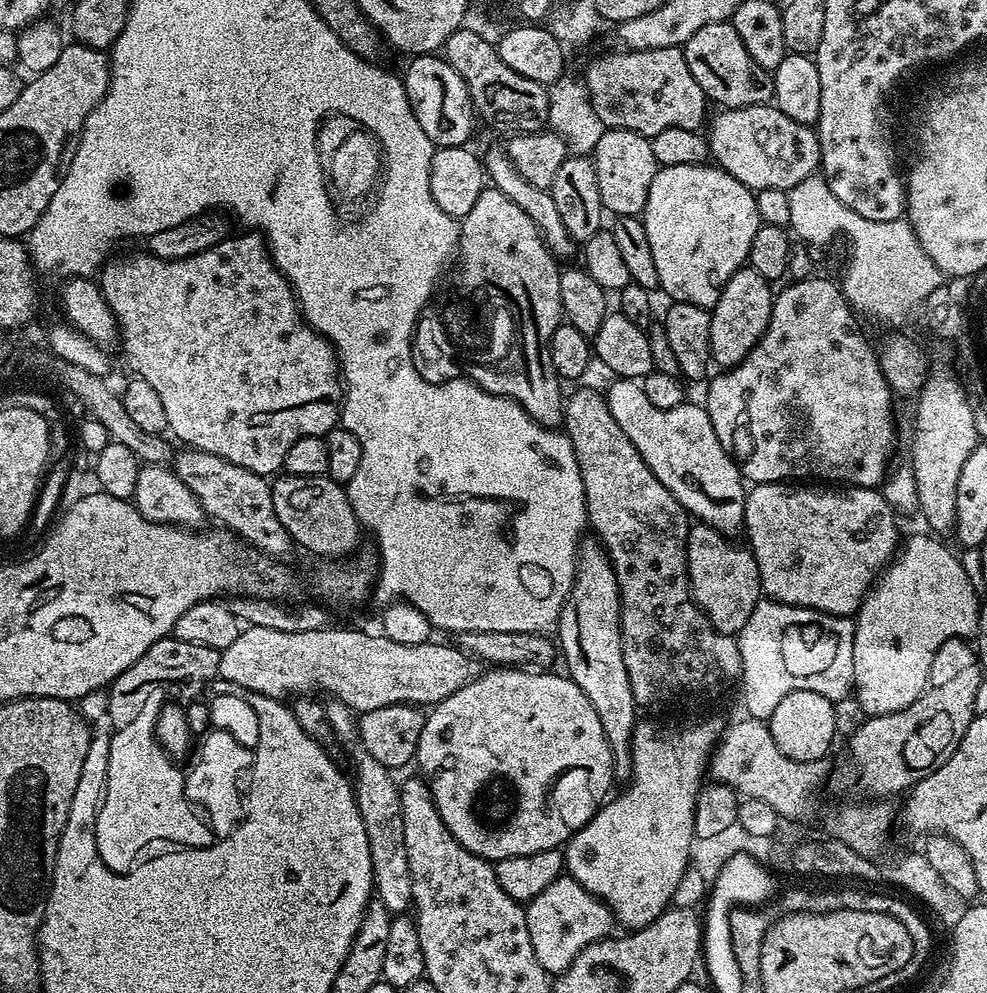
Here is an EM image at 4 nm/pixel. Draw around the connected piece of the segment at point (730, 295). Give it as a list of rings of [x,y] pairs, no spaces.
[[[750,266],[739,268],[726,282],[718,302],[710,310],[710,350],[712,360],[720,363],[721,369],[735,368],[742,363],[762,338],[770,322],[773,299],[773,285]]]

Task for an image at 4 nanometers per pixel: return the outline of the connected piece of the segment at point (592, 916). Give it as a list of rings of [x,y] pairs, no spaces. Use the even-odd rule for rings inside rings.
[[[561,874],[542,894],[527,901],[526,930],[530,930],[530,946],[534,946],[534,958],[549,974],[567,970],[570,962],[596,940],[605,939],[614,928],[612,909],[604,905],[598,896],[591,896],[578,881],[567,874]]]

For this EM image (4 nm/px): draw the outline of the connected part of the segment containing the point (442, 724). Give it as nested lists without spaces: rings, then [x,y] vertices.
[[[524,666],[515,668],[489,667],[481,671],[462,690],[454,690],[450,698],[438,702],[425,715],[422,734],[418,738],[415,763],[420,764],[423,779],[432,792],[432,801],[436,804],[442,822],[446,822],[446,830],[454,834],[454,838],[466,850],[489,862],[502,858],[514,858],[518,854],[538,854],[542,850],[560,848],[568,843],[570,837],[595,814],[601,804],[609,799],[613,791],[614,765],[612,751],[606,742],[606,734],[602,730],[602,721],[598,718],[594,706],[590,706],[590,698],[582,694],[582,690],[567,674],[555,676],[552,670],[529,670]]]

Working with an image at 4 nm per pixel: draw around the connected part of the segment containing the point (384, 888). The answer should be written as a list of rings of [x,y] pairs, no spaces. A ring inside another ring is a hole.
[[[330,698],[325,701],[327,721],[330,722],[335,743],[339,743],[349,754],[354,764],[353,792],[358,802],[359,814],[362,816],[363,826],[366,828],[367,841],[370,845],[372,883],[375,897],[383,902],[389,912],[393,914],[405,913],[412,902],[413,884],[410,878],[410,866],[407,861],[406,844],[403,841],[402,808],[397,781],[394,782],[393,773],[380,762],[375,761],[361,744],[360,723],[357,713],[346,706],[341,700]]]

